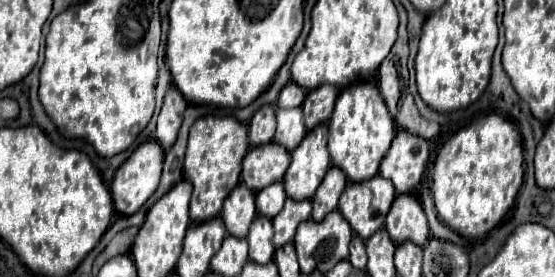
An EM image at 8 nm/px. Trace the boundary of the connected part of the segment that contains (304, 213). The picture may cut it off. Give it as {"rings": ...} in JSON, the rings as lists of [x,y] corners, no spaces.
{"rings":[[[287,197],[283,211],[273,219],[273,243],[277,247],[281,247],[281,245],[293,241],[297,225],[309,217],[311,217],[311,201],[309,199],[295,201],[295,199]]]}

